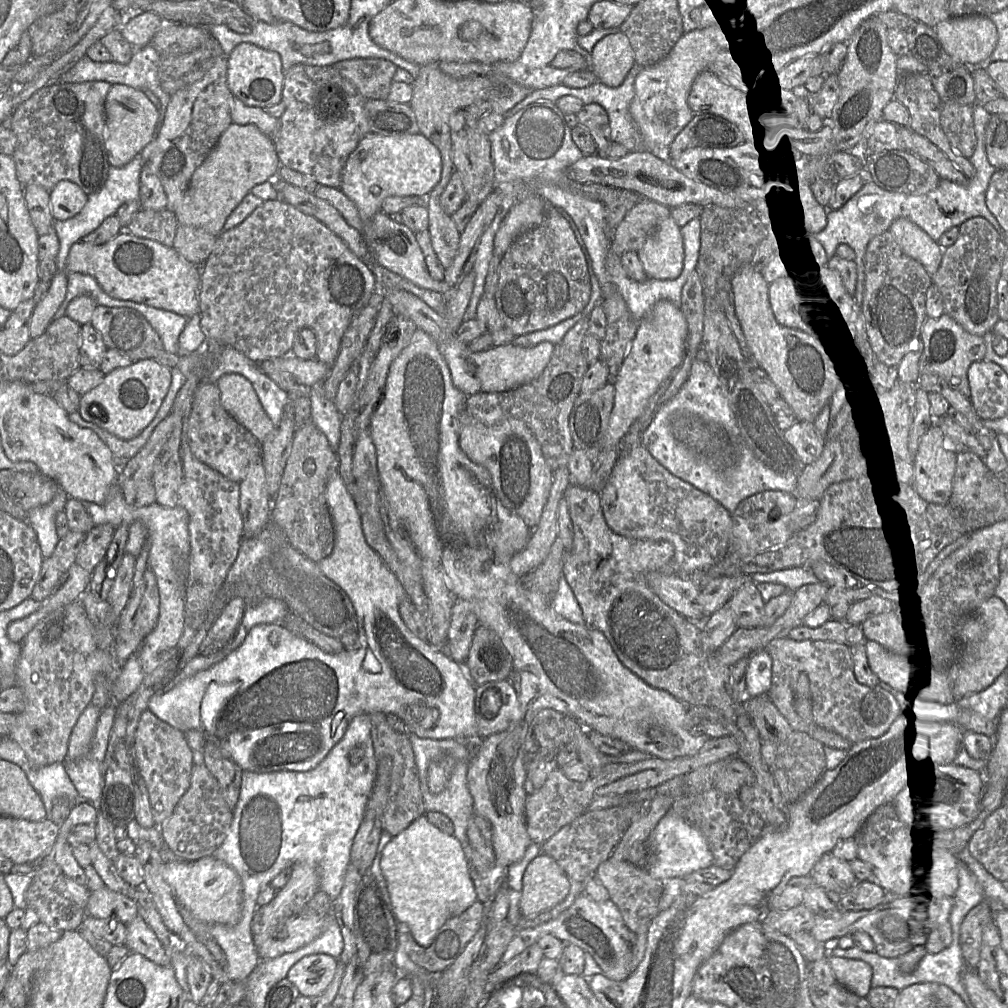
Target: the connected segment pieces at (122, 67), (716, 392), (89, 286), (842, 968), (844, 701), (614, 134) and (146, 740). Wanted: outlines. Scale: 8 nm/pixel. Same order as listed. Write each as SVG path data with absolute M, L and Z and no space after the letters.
M148 44L141 48L134 48L134 52L132 55L131 60L127 64L120 64L114 61L109 62L95 62L91 60L89 57L84 55L72 68L70 68L67 72L65 72L57 81L57 83L82 83L82 82L89 82L89 81L106 81L113 84L123 84L126 86L133 87L135 89L140 90L149 90L160 101L160 109L159 109L159 116L156 125L156 129L153 135L152 140L143 148L141 151L142 157L142 166L148 164L148 158L150 155L151 150L155 144L155 140L158 136L160 131L166 107L169 103L170 96L167 94L160 85L159 80L159 67L161 62L161 56L157 52L157 50L151 45Z
M693 359L689 376L679 392L655 414L642 434L641 442L671 474L710 495L732 513L739 503L756 493L779 490L794 494L798 477L780 474L764 464L743 439L728 397L708 362Z
M68 273L67 275L67 307L68 304L76 297L87 295L94 299L98 306L107 306L112 308L127 307L130 303L120 303L111 301L105 296L97 281L90 275L81 273Z
M825 949L825 957L838 983L860 997L866 997L871 989L872 967L856 959L830 956Z
M788 636L772 640L764 649L772 659L771 687L767 696L786 718L792 730L806 730L806 724L794 709L795 690L799 676L804 673L810 681L812 713L817 725L835 732L852 745L869 739L876 739L886 734L898 722L897 705L892 695L883 690L880 685L869 688L857 682L854 675L854 664L850 647L831 641L803 640L796 641Z
M636 63L623 81L623 83L618 87L610 87L605 85L601 81L597 81L592 85L584 88L570 88L565 86L564 84L559 84L547 87L545 89L532 91L527 97L525 97L522 101L516 104L508 114L516 114L522 109L526 108L528 105L538 101L556 102L559 98L563 96L574 96L582 100L584 105L599 104L606 110L610 120L611 138L613 142L618 142L622 144L629 151L645 150L645 148L642 146L642 139L638 127L635 124L630 113L630 104L635 96L636 77L643 68L643 66Z
M149 709L141 715L133 747L135 769L146 785L154 826L159 827L190 786L193 750L184 732L159 719Z

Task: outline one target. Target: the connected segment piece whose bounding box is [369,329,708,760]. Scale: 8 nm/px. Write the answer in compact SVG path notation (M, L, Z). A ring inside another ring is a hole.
M417 329L410 343L390 365L386 386L382 398L372 414L369 430L376 450L381 491L386 498L391 513L403 524L408 539L418 551L421 559L430 560L442 571L448 581L449 589L456 599L468 600L474 604L479 623L493 630L509 651L513 660L513 669L520 678L523 702L527 702L526 707L523 709L521 721L532 721L539 711L550 708L573 717L587 730L587 733L597 732L604 736L617 738L625 742L630 747L630 750L644 752L657 759L674 760L694 755L708 738L703 734L699 734L698 731L693 732L691 730L687 706L669 692L650 686L634 674L619 660L611 644L601 631L591 629L585 624L572 623L563 618L555 612L549 599L526 587L522 581L523 577L519 577L512 571L510 567L511 561L517 553L526 547L530 539L531 529L518 515L505 508L496 497L492 478L488 470L472 462L460 448L459 417L461 412L466 409L467 397L454 386L449 367L439 350L438 343L426 332Z

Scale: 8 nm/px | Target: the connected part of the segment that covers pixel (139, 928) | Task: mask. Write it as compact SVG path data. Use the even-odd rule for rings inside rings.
M137 915L127 924L126 931L126 946L130 952L142 954L152 962L161 966L170 965L170 959L164 947L155 932L140 915Z

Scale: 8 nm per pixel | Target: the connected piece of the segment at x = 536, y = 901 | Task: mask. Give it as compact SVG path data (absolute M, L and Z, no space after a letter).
M541 852L528 864L523 876L520 899L521 919L516 926L516 931L530 928L531 926L524 926L525 920L534 919L542 913L549 912L563 902L569 893L569 889L569 880L558 863L549 855Z

